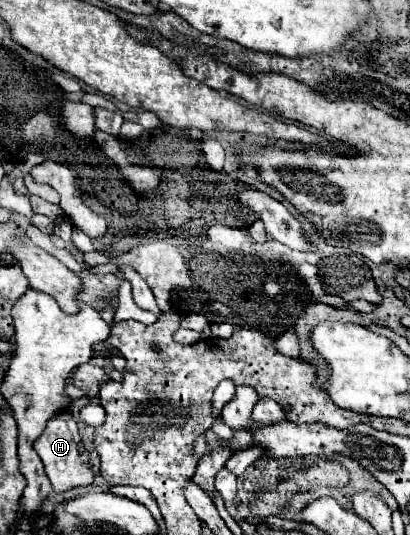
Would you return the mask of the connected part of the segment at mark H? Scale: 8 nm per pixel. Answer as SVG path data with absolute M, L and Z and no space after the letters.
M69 410L55 414L47 422L43 434L35 440L35 452L43 460L43 466L45 466L45 472L49 476L51 484L53 484L53 490L61 492L61 490L69 490L73 486L87 486L93 482L93 472L91 472L91 468L87 468L89 456L83 449L77 422Z

